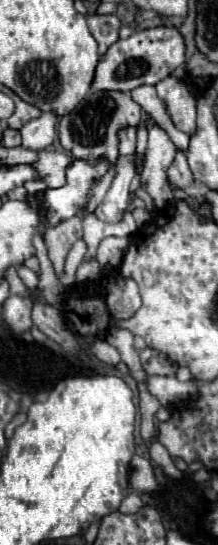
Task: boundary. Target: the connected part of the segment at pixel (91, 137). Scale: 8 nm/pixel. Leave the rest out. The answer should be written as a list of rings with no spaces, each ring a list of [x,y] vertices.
[[[97,91],[97,93],[87,93],[85,101],[81,101],[73,113],[65,115],[59,119],[59,141],[61,145],[73,153],[77,159],[89,161],[89,165],[95,165],[97,161],[105,159],[109,163],[109,169],[105,177],[97,179],[97,185],[93,185],[93,197],[95,205],[99,205],[109,191],[113,179],[115,179],[115,163],[119,159],[119,131],[127,127],[137,127],[141,123],[141,113],[143,109],[131,99],[129,93],[121,91]]]

